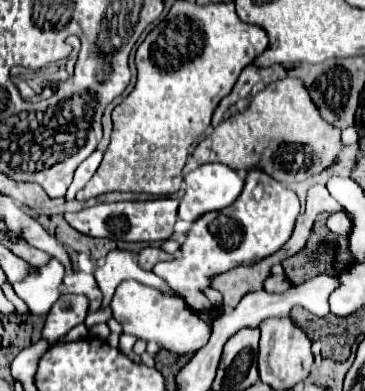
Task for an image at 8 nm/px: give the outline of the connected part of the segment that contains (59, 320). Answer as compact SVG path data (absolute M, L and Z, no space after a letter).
M74 294L60 296L60 300L52 306L50 314L46 316L42 338L48 342L48 346L56 346L56 342L62 336L66 336L74 326L84 322L86 312L88 312L86 296Z

